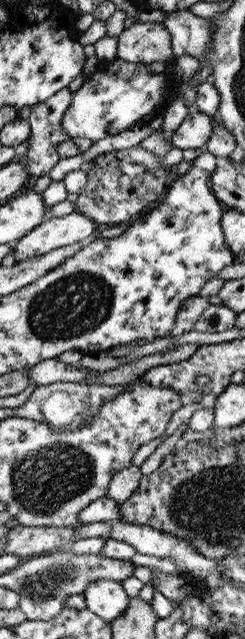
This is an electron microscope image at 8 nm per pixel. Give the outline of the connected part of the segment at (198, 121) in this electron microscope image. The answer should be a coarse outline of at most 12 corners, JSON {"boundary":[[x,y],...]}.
{"boundary":[[188,112],[171,135],[172,146],[203,148],[210,116]]}

